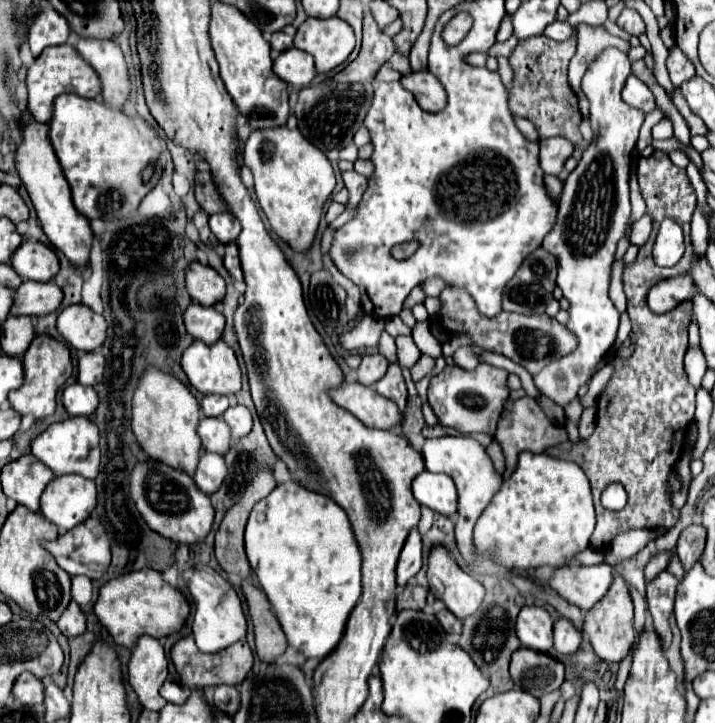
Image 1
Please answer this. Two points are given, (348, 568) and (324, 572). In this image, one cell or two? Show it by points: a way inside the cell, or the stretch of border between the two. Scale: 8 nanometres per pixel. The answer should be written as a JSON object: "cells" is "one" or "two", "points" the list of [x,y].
{"cells":"one","points":[[336,575]]}

